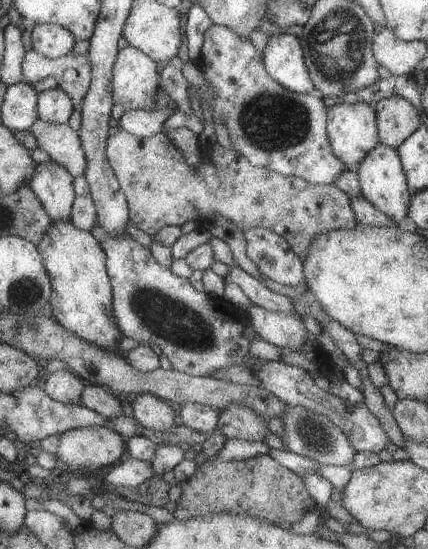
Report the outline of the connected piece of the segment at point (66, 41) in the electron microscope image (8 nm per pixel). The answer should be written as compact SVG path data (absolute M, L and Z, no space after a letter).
M38 24L31 32L32 49L53 60L73 53L77 36L66 26Z

